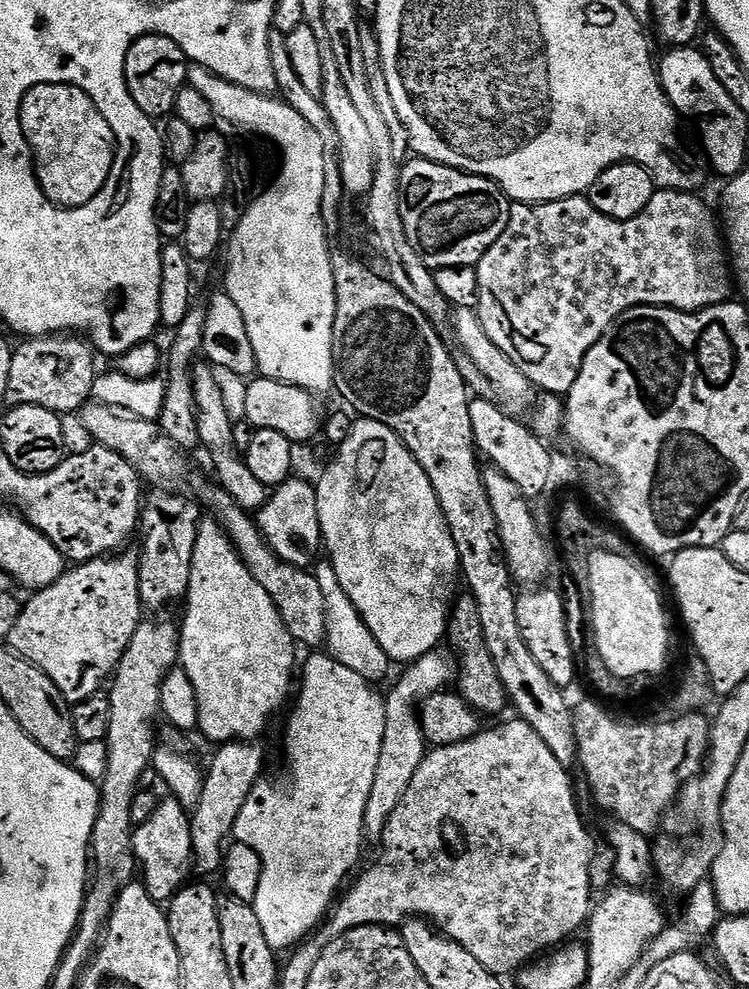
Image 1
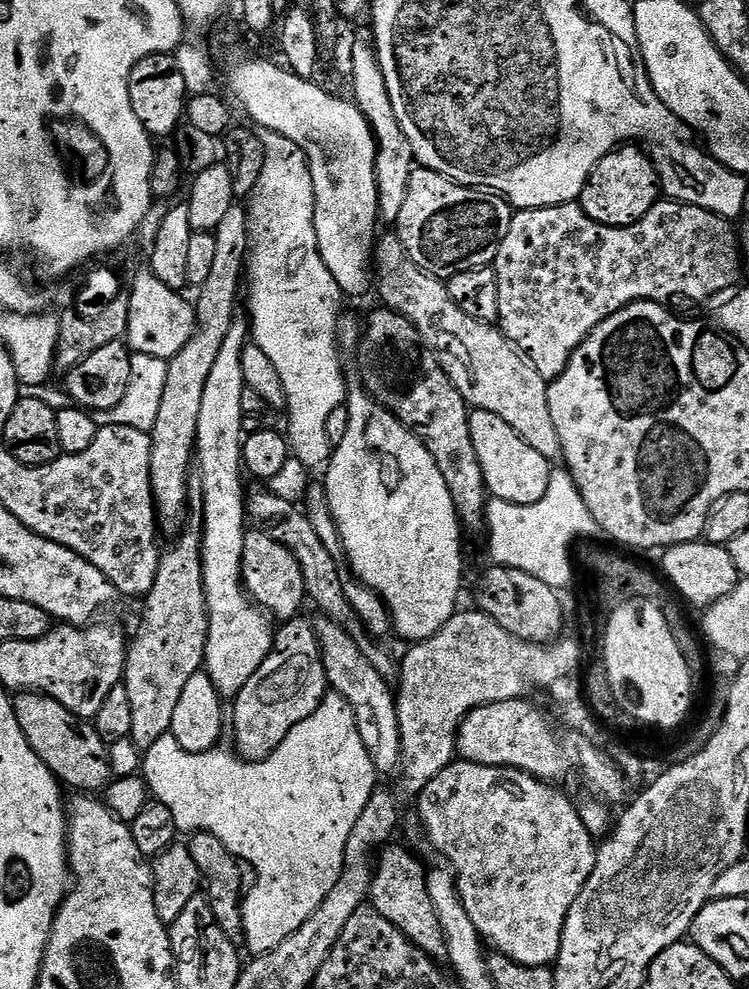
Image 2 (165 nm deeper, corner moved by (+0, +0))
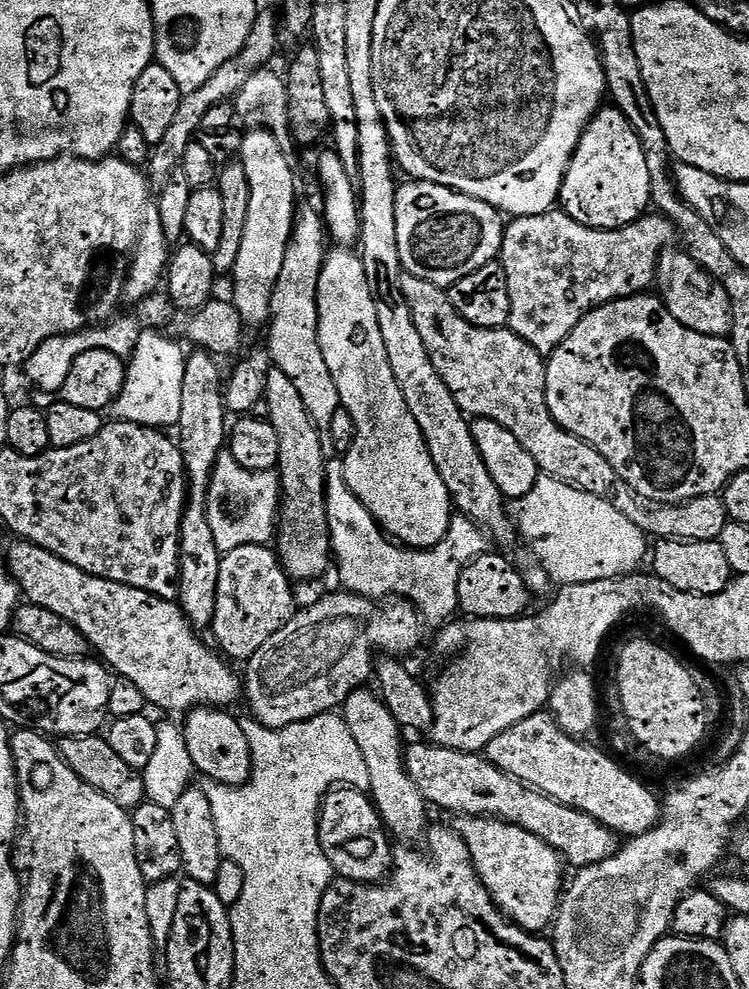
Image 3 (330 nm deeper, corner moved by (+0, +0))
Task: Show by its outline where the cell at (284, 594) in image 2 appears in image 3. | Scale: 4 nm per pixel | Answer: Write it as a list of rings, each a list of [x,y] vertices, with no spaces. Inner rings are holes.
[[[246,545],[223,553],[218,574],[216,609],[210,625],[210,632],[216,635],[215,647],[229,661],[247,662],[296,615],[298,603],[292,587],[293,581],[284,571],[279,555],[271,547]]]

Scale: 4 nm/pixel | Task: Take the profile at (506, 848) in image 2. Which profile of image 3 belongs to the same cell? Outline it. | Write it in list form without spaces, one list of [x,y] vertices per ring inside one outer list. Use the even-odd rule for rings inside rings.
[[[482,816],[457,819],[454,831],[470,850],[478,878],[486,886],[497,908],[520,928],[533,934],[544,934],[553,927],[566,888],[565,861],[542,838],[530,834],[517,824]]]

